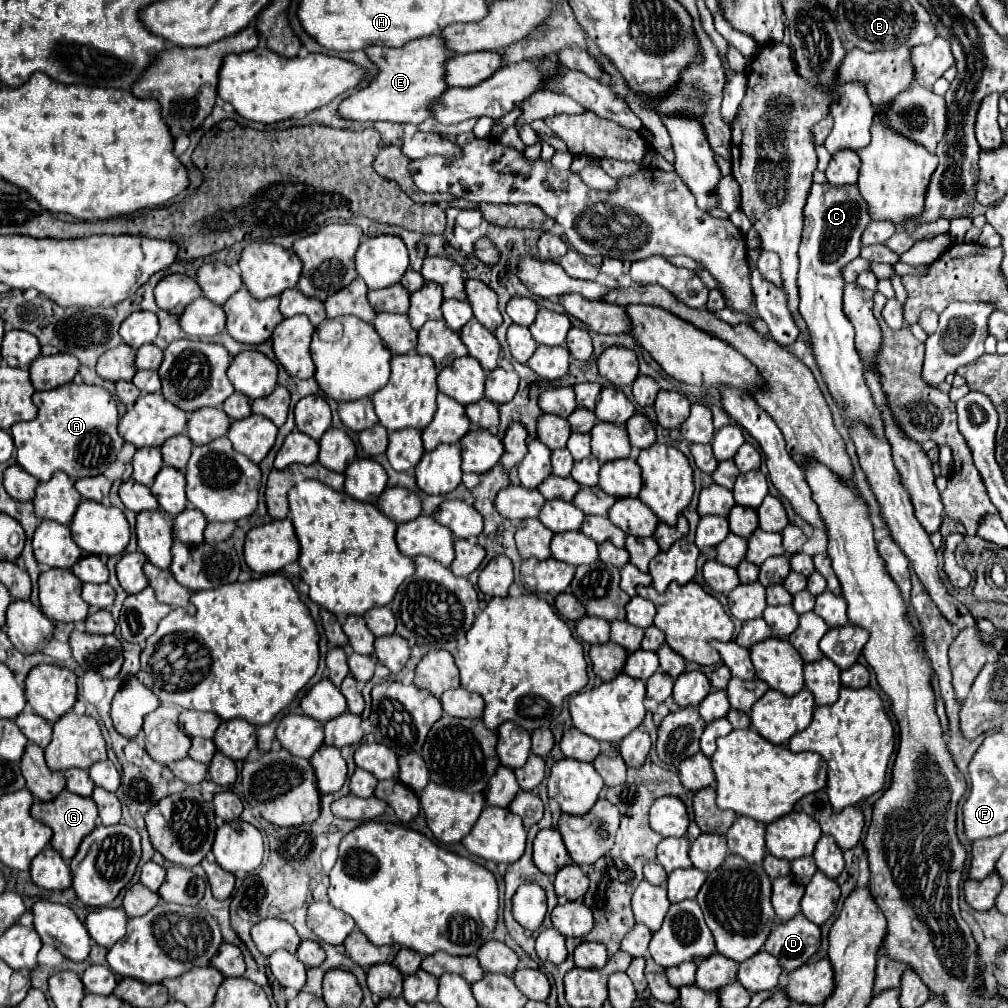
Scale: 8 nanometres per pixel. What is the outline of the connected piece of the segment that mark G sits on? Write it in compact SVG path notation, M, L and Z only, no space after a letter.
M62 791L58 797L54 797L52 801L48 803L42 803L42 801L36 801L32 805L32 817L42 821L44 825L48 825L52 829L52 847L64 857L64 861L70 861L80 845L80 841L96 827L96 819L98 819L98 809L96 809L96 803L90 799L90 797L80 797L80 795L74 795L70 791Z

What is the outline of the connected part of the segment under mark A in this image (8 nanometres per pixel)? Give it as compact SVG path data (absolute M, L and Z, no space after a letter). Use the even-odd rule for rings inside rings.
M66 383L52 391L36 391L32 401L38 407L38 417L12 425L12 437L18 451L16 459L30 475L38 481L48 481L54 471L64 471L72 479L82 479L100 475L114 463L124 441L116 431L116 401L104 387ZM48 467L56 469L50 469L48 475Z

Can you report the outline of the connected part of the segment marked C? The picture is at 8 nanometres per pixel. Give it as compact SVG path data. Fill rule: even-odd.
M814 183L804 207L804 231L800 243L800 313L806 319L810 331L810 345L822 377L838 403L840 411L850 419L866 421L876 435L884 435L884 423L872 395L864 383L864 369L854 345L854 329L848 317L842 313L842 289L844 277L842 269L860 255L860 235L872 221L868 217L868 203L860 197L856 185L818 185Z

